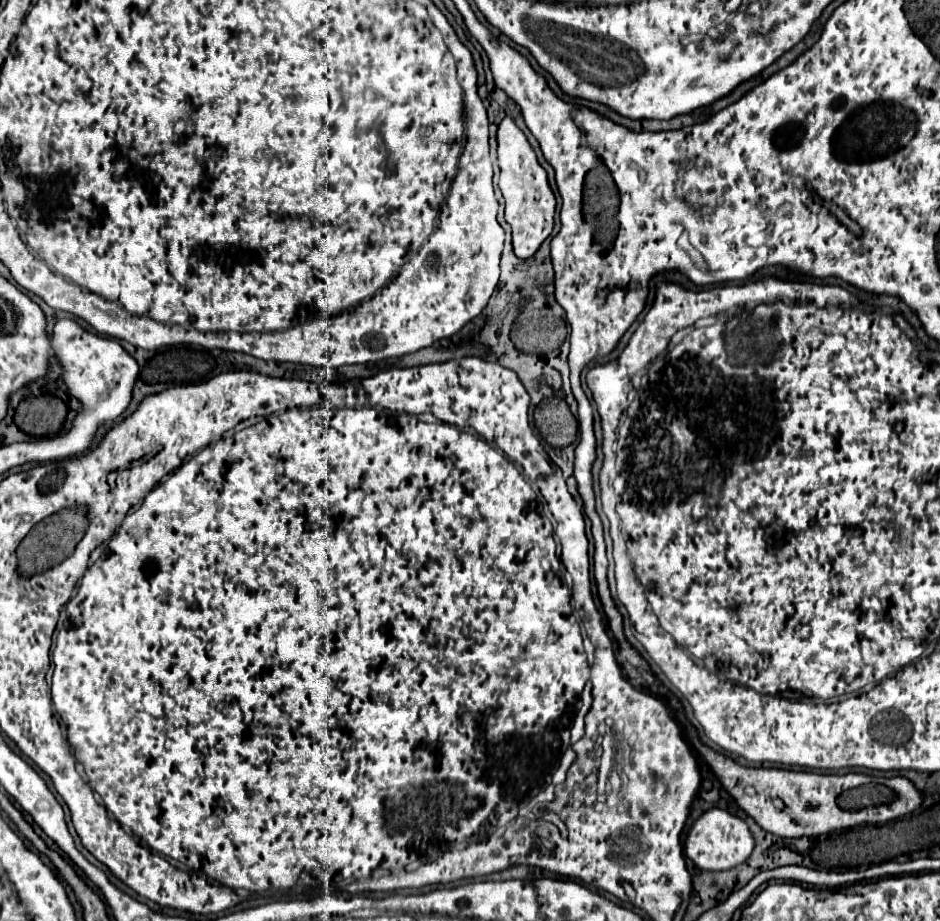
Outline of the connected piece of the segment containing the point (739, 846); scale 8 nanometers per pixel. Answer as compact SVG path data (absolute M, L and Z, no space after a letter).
M710 809L706 811L690 829L688 837L686 837L686 855L700 867L700 869L710 869L710 871L724 871L724 869L732 869L740 863L744 863L748 859L748 855L754 849L754 839L750 835L748 825L730 815L724 809Z

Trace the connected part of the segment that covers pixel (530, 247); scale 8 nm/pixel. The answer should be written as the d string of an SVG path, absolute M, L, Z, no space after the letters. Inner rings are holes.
M504 117L498 127L498 165L500 189L506 199L506 221L512 227L514 253L518 259L530 259L554 229L556 197L548 185L546 171L538 163L526 135L516 127L510 117Z

